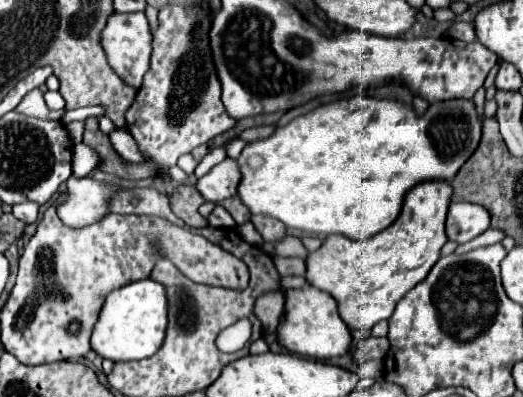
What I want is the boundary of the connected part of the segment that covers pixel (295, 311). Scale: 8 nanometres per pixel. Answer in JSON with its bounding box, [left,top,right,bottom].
[277,286,353,360]

